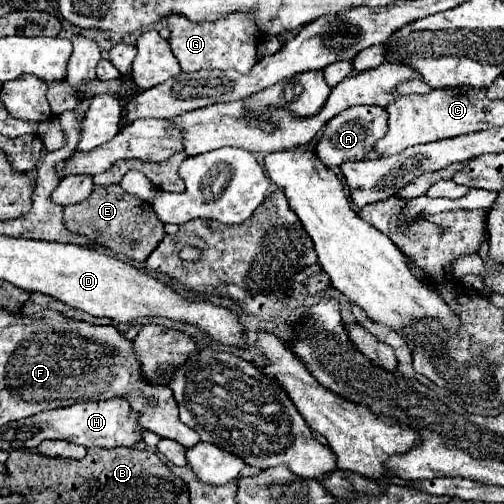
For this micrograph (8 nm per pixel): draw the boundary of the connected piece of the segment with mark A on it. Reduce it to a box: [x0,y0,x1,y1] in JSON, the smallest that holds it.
[316,106,388,168]

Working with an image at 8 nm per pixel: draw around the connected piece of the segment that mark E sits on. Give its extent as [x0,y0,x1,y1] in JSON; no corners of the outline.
[64,184,166,262]

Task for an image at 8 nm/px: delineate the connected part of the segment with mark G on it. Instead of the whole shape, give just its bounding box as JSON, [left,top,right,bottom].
[168,14,264,74]

